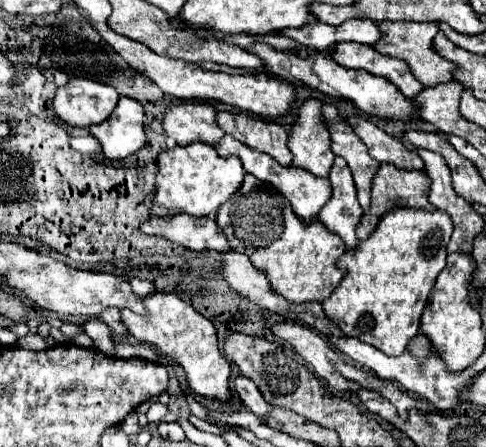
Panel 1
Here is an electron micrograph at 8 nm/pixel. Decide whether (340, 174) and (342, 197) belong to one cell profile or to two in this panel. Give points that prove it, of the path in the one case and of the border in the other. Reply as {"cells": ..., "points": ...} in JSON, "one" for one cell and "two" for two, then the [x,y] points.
{"cells":"one","points":[[350,190]]}

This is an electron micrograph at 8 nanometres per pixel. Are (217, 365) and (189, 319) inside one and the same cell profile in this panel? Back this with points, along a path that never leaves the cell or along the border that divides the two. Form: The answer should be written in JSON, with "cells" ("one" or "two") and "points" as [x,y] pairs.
{"cells":"one","points":[[217,364],[206,346]]}

